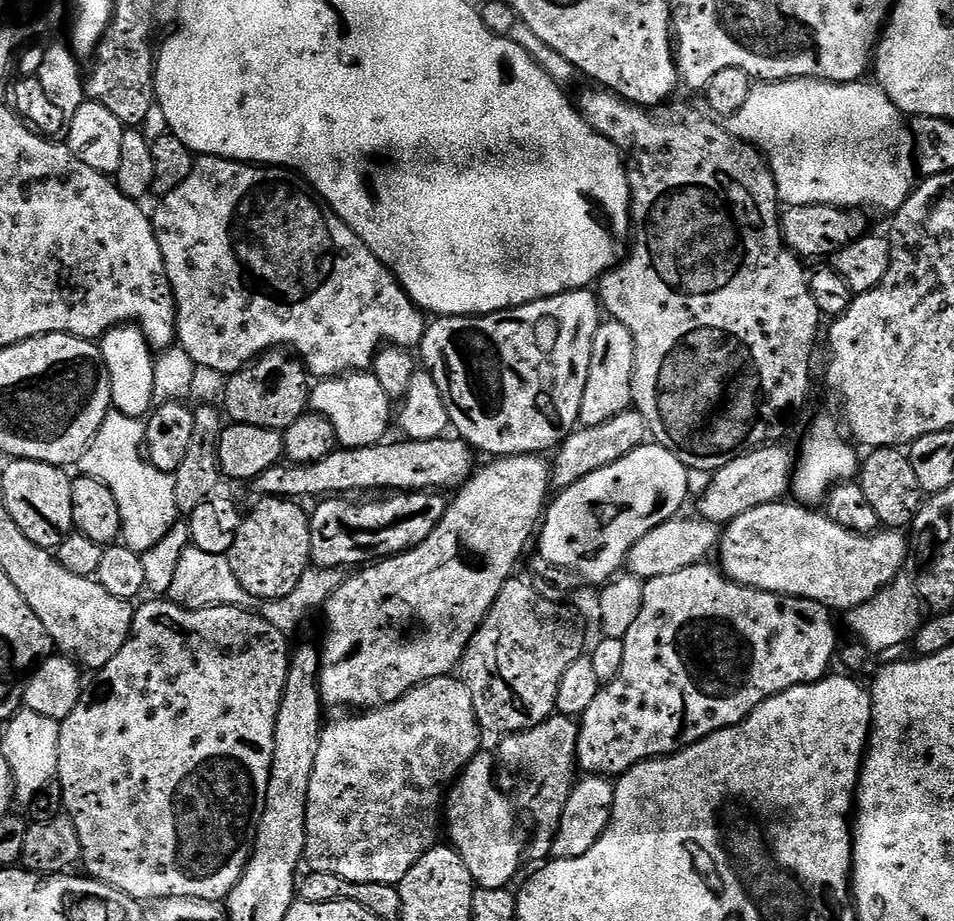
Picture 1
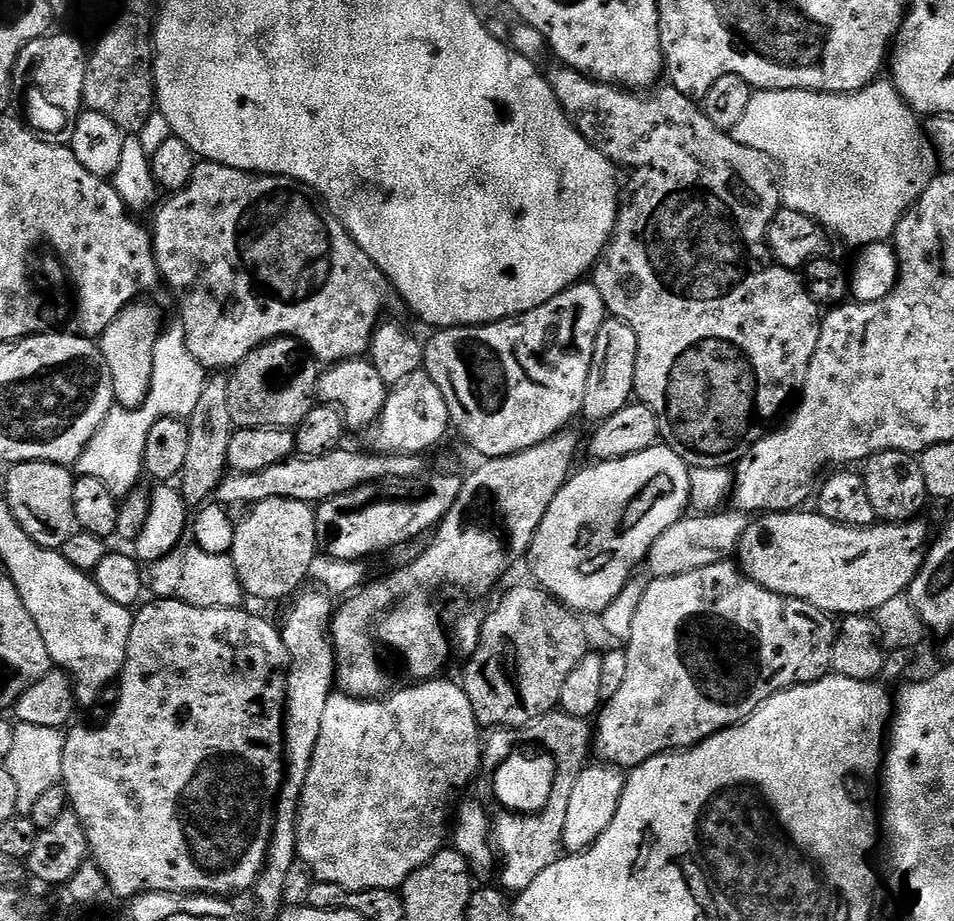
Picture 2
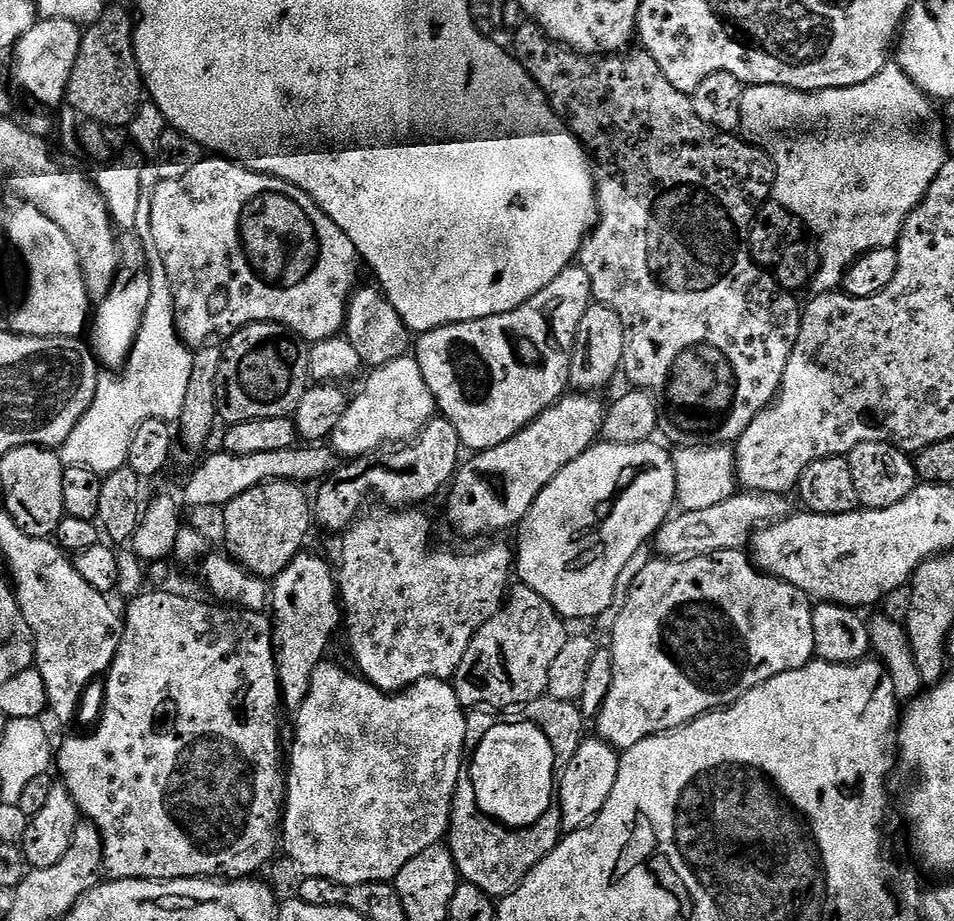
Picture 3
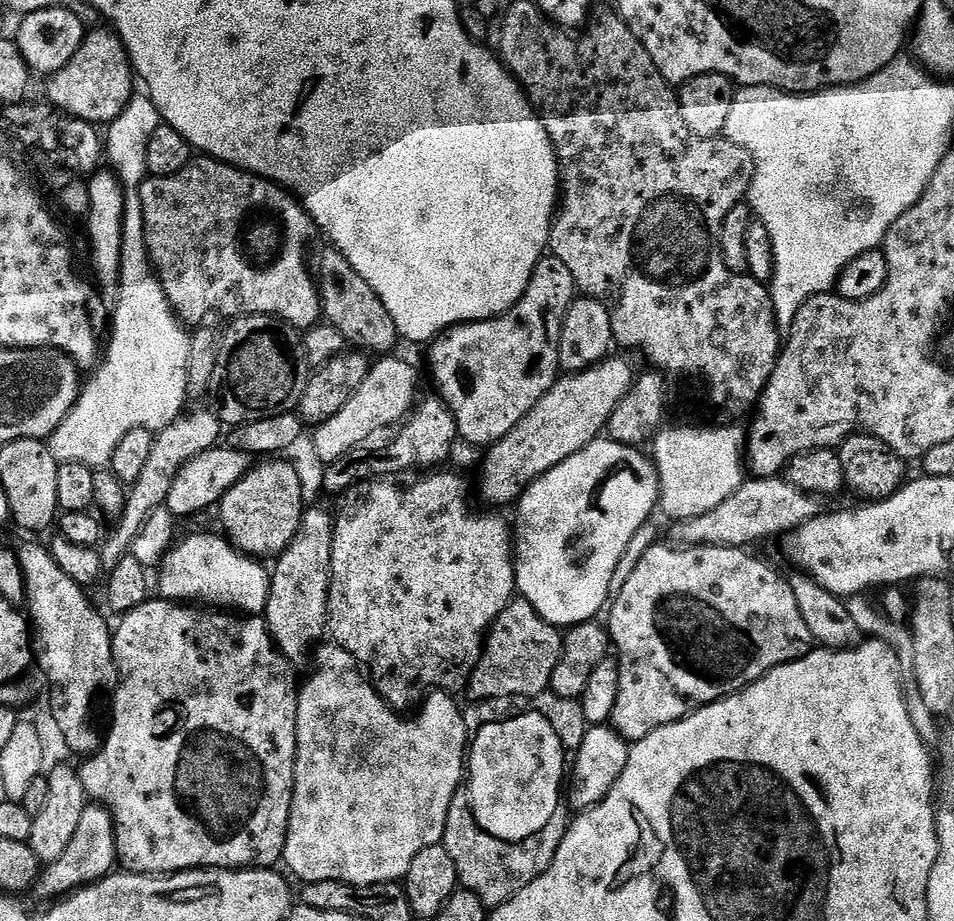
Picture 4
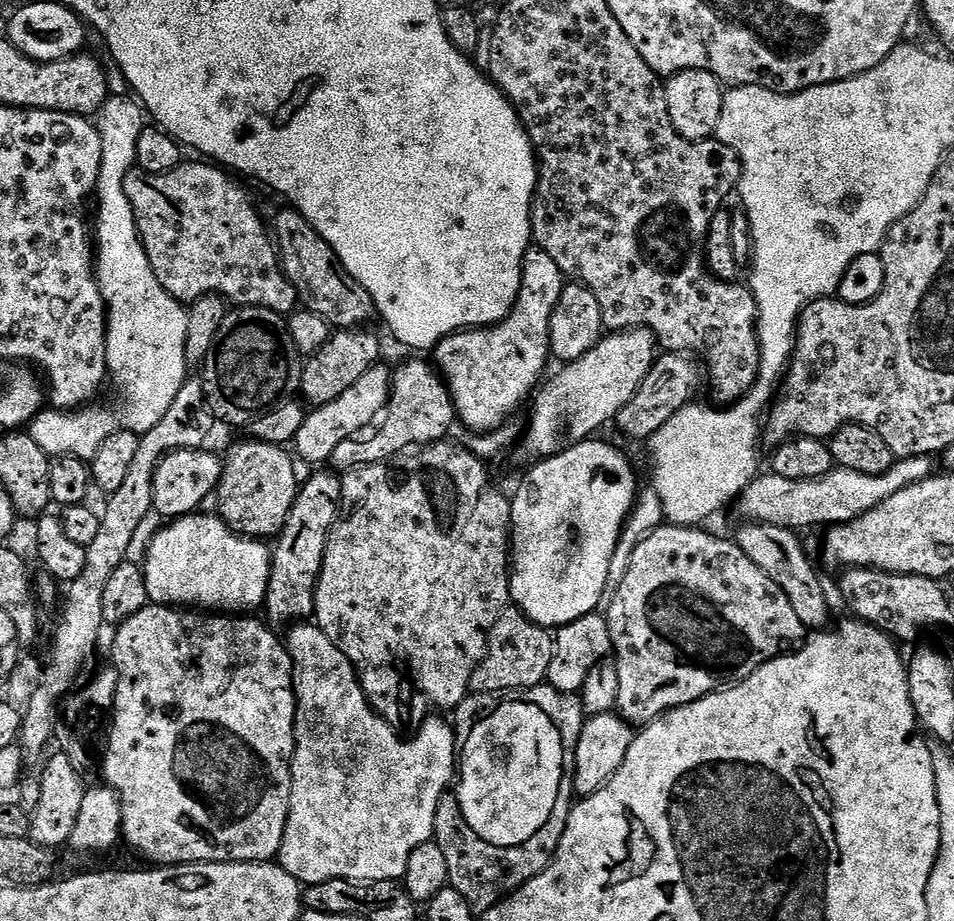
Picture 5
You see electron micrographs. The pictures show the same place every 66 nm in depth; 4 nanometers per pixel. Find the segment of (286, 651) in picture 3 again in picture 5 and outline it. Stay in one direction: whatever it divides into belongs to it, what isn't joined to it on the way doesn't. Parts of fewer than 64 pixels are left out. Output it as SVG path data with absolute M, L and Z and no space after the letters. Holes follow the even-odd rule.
M335 471L313 472L316 473L305 484L303 481L299 485L296 501L286 518L286 526L280 531L280 535L275 537L274 547L271 549L272 569L263 607L268 608L267 619L273 625L291 626L307 621L316 610L316 587L322 562L326 558L328 539L336 527L342 502L342 486L341 477Z

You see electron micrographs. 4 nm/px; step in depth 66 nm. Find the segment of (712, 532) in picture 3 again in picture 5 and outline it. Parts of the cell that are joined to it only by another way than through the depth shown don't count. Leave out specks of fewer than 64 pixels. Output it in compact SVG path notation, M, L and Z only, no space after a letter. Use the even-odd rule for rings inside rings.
M906 456L897 459L890 470L877 476L858 474L842 467L813 480L760 474L750 482L750 486L746 486L746 490L738 498L738 505L740 504L740 512L745 516L745 521L793 530L816 528L819 524L849 524L851 520L857 520L862 514L886 502L886 498L898 494L898 490L928 479L934 472L932 463L934 460L930 456Z

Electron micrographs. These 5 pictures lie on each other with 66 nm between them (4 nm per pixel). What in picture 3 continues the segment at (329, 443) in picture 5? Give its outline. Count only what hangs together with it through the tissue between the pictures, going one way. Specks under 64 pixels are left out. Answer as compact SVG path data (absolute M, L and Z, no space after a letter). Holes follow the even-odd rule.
M415 355L399 356L394 362L371 369L364 389L351 397L346 414L337 422L330 437L330 447L337 457L360 458L363 452L388 444L391 440L415 441L420 431L437 415L434 394L422 378Z

